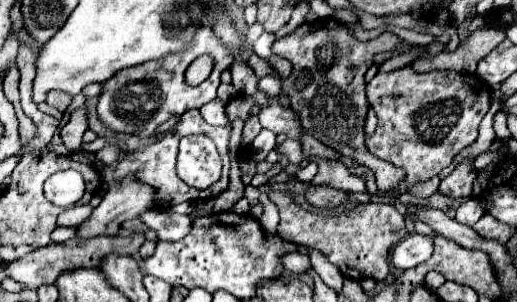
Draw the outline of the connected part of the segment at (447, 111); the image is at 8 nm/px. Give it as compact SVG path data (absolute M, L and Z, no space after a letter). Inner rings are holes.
M408 66L394 70L394 72L378 72L372 82L366 88L368 102L374 106L378 114L378 126L372 136L366 136L366 148L374 156L396 164L398 168L404 168L406 176L399 183L395 191L378 192L378 196L391 196L394 194L404 194L409 188L426 182L434 176L438 176L444 168L448 168L458 156L460 150L468 148L476 138L478 138L478 124L484 118L484 114L490 108L490 90L484 82L478 80L478 76L464 74L464 72L428 72L428 74L416 74Z

